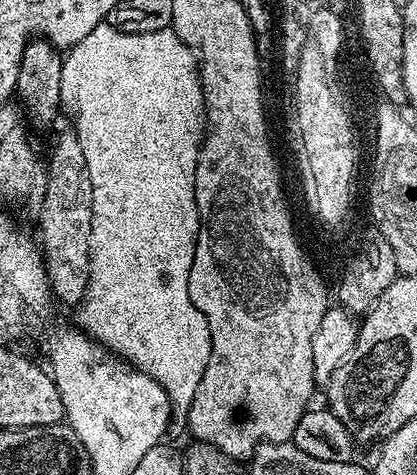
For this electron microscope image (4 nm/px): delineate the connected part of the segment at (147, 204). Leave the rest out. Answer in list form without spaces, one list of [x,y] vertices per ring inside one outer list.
[[[104,22],[81,38],[63,56],[63,86],[75,99],[75,125],[73,131],[79,138],[81,151],[85,154],[85,166],[89,166],[89,182],[93,182],[93,226],[89,234],[89,282],[83,301],[74,309],[75,320],[80,332],[86,332],[91,339],[102,344],[108,352],[131,365],[132,368],[151,376],[167,392],[171,403],[171,419],[174,427],[187,428],[189,406],[201,378],[205,378],[205,366],[211,357],[211,331],[205,314],[193,306],[189,298],[189,274],[193,266],[195,243],[199,233],[199,207],[195,193],[195,175],[199,161],[199,148],[205,135],[205,105],[203,103],[203,82],[199,79],[196,53],[171,28],[153,30],[153,34],[129,34]]]

